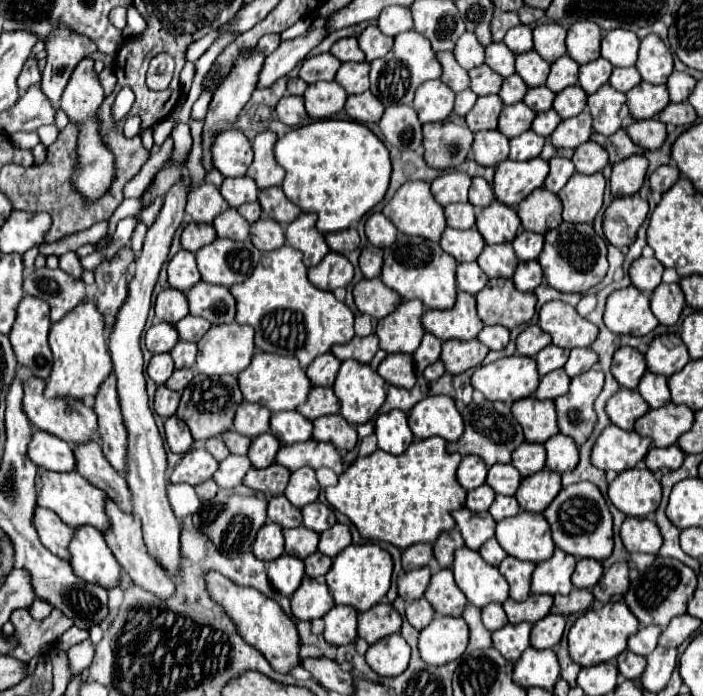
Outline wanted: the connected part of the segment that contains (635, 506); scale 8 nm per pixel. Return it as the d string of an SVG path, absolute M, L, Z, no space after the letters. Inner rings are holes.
M630 469L620 473L608 487L612 505L632 517L648 517L660 505L662 489L650 469Z

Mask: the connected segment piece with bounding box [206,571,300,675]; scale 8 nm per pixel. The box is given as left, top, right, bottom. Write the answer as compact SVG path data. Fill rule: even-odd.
M214 571L206 575L206 587L210 591L210 597L214 597L214 601L218 601L226 609L226 613L230 613L244 641L256 647L268 659L274 671L286 675L300 665L300 637L296 623L282 611L282 607L274 599L268 599L252 587L238 587L236 583Z

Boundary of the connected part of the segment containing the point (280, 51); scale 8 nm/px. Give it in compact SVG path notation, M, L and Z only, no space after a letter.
M320 27L320 29L308 29L304 35L290 39L290 41L282 41L280 47L270 53L266 57L266 63L262 67L260 79L258 79L258 89L266 89L270 87L278 77L288 75L296 63L300 63L302 59L306 59L306 55L322 43L322 39L328 35L326 31L328 27Z

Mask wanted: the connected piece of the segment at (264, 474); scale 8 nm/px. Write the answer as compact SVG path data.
M272 463L266 469L250 467L250 471L244 477L244 485L256 491L262 491L268 499L272 499L284 493L288 485L288 477L290 477L290 471L278 463Z

